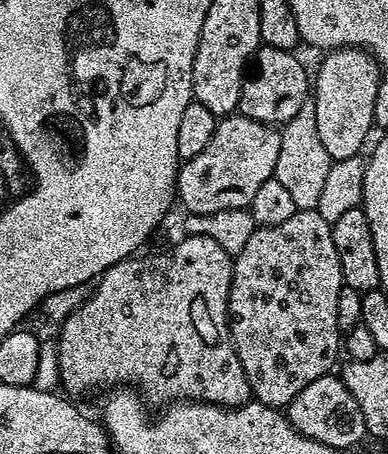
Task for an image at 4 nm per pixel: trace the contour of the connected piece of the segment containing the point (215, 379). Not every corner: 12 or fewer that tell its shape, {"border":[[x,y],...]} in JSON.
{"border":[[192,234],[108,268],[56,337],[66,393],[221,408],[234,257]]}

